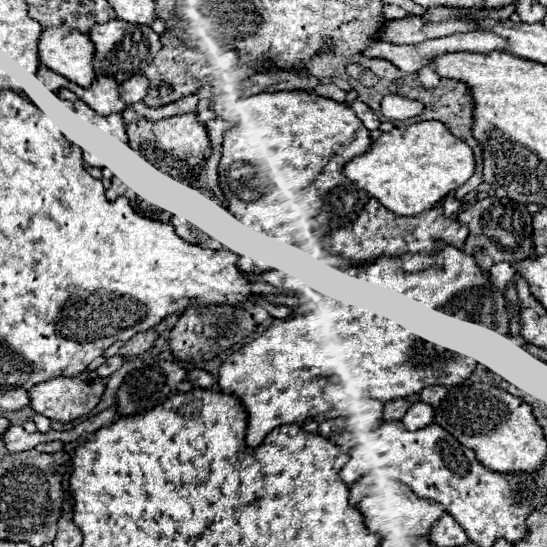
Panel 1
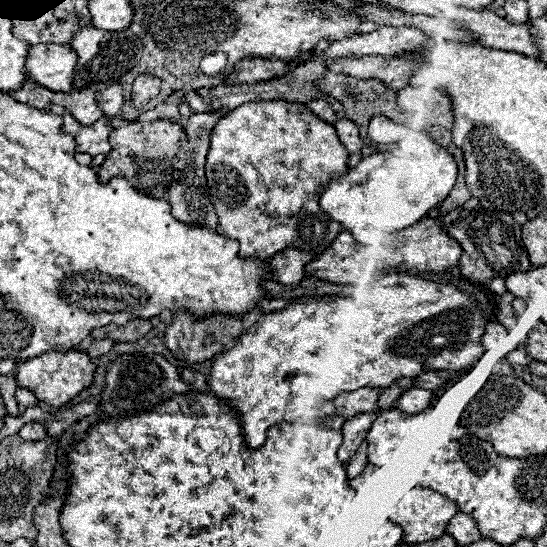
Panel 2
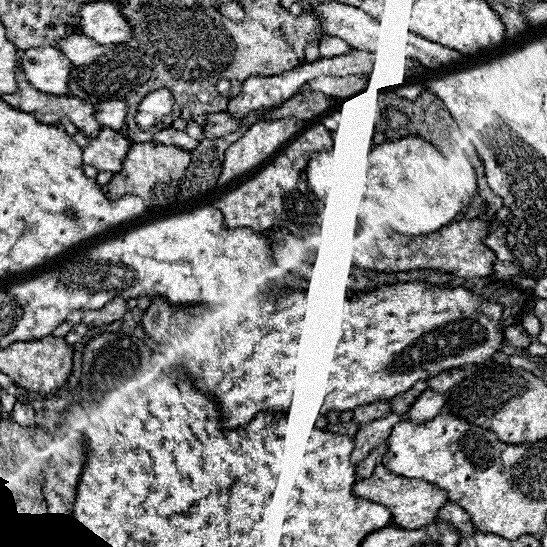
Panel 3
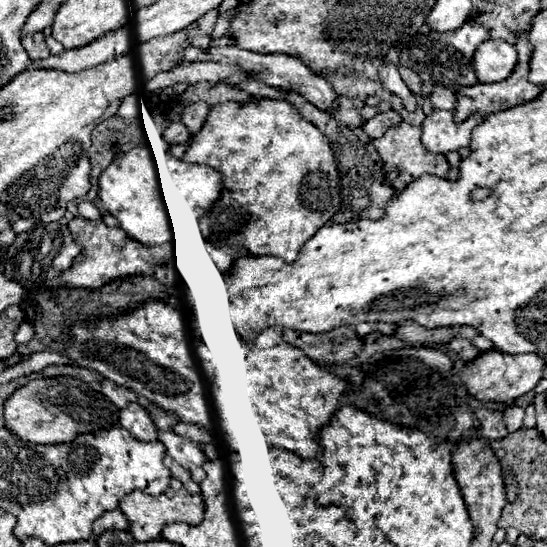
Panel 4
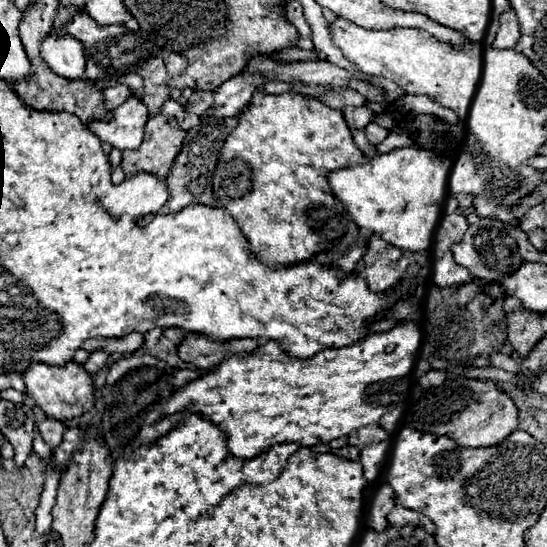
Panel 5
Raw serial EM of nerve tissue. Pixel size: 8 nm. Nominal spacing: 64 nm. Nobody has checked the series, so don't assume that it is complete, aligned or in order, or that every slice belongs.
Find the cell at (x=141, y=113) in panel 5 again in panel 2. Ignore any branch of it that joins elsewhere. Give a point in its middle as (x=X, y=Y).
(x=90, y=139)

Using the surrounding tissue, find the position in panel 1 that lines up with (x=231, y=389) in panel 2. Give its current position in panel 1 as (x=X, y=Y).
(x=232, y=389)

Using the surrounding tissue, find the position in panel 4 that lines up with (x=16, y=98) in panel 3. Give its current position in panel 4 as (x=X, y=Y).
(x=525, y=89)

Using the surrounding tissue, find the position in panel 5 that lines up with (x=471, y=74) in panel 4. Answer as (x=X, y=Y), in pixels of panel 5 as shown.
(x=92, y=71)

